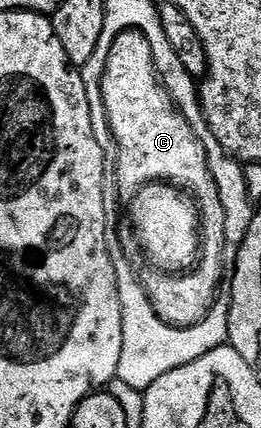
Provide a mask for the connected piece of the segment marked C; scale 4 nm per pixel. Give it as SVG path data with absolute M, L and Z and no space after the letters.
M125 30L123 34L117 34L109 43L106 52L106 67L104 68L104 76L102 77L102 95L104 96L104 108L108 112L108 120L110 121L110 130L114 134L114 142L118 146L118 188L123 195L133 196L142 189L148 182L169 182L171 186L177 186L187 191L191 198L198 204L198 215L202 217L202 248L200 251L200 261L193 270L181 276L167 276L161 272L150 272L147 278L141 279L143 288L146 289L148 300L152 304L152 308L160 315L169 326L175 326L181 330L187 330L189 326L200 324L200 320L204 320L208 316L208 312L214 306L214 302L218 299L220 287L218 281L222 278L222 266L224 267L224 259L226 257L226 241L224 240L224 204L220 201L220 192L216 192L216 180L212 180L212 172L208 168L208 160L204 152L204 144L200 144L200 140L196 136L196 132L192 132L192 128L188 124L188 120L179 112L178 107L171 100L166 87L162 85L162 79L158 76L158 69L154 66L154 57L152 56L152 44L148 44L148 40L139 30Z

